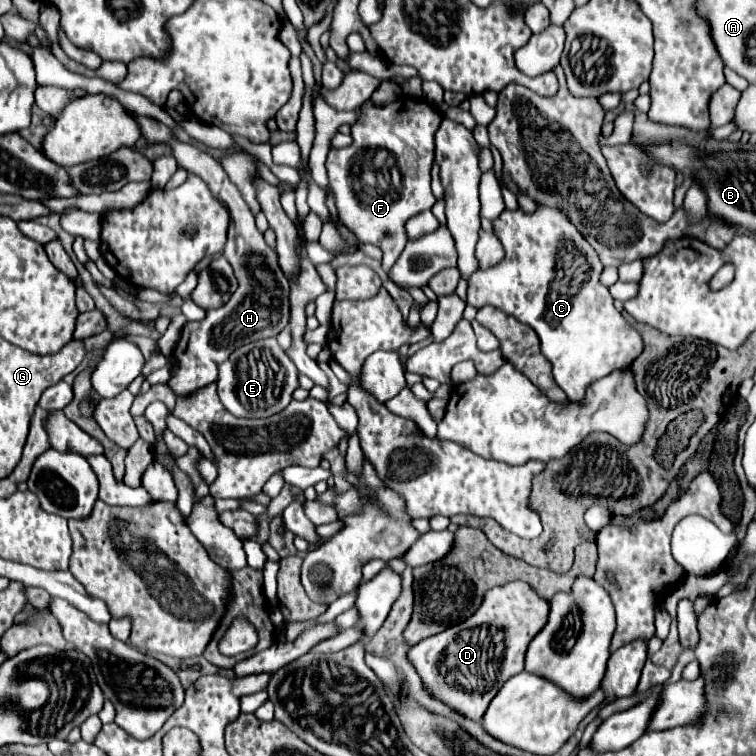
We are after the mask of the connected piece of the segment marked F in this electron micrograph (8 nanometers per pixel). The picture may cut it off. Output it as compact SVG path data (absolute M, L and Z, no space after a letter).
M399 97L389 105L373 105L371 101L367 101L361 107L363 115L351 127L353 143L343 149L331 149L325 165L343 225L347 225L347 229L351 229L359 241L377 245L381 249L382 267L385 272L389 272L407 243L407 219L431 209L437 201L431 193L431 165L435 151L435 131L439 129L441 113L427 101L411 97Z

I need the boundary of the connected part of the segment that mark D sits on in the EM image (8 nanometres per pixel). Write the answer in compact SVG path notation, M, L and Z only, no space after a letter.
M511 581L501 587L485 591L481 607L471 617L445 629L443 633L437 633L417 643L409 651L409 659L413 661L415 669L419 671L419 675L423 677L423 681L437 699L455 707L459 713L467 715L469 719L481 721L483 713L487 711L491 699L497 695L501 685L525 669L525 651L529 647L529 641L545 627L547 615L549 615L549 601L541 599L541 595L537 595L529 583Z

